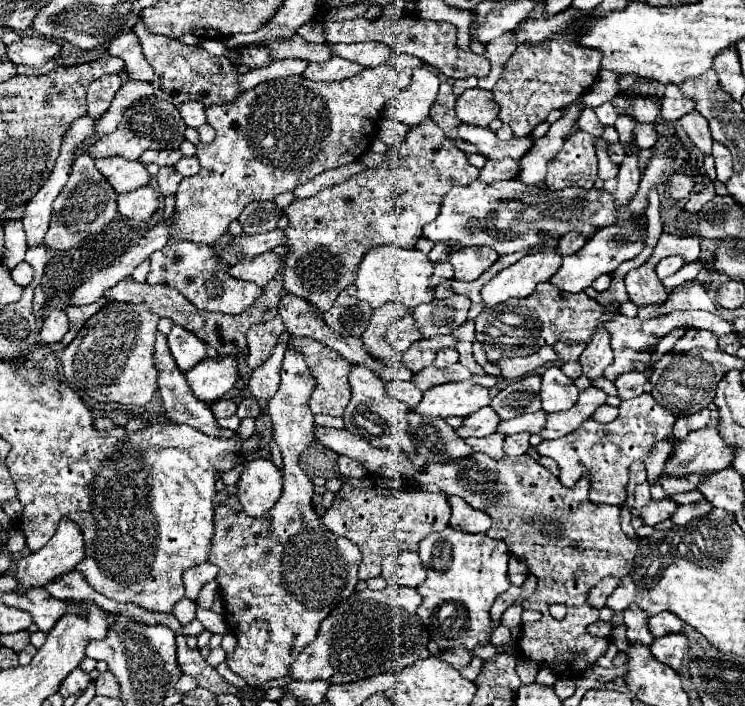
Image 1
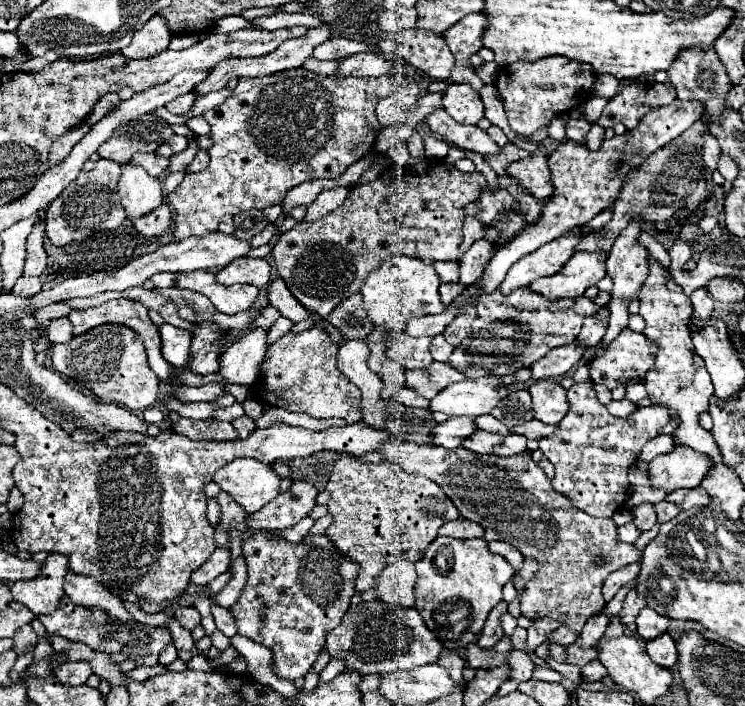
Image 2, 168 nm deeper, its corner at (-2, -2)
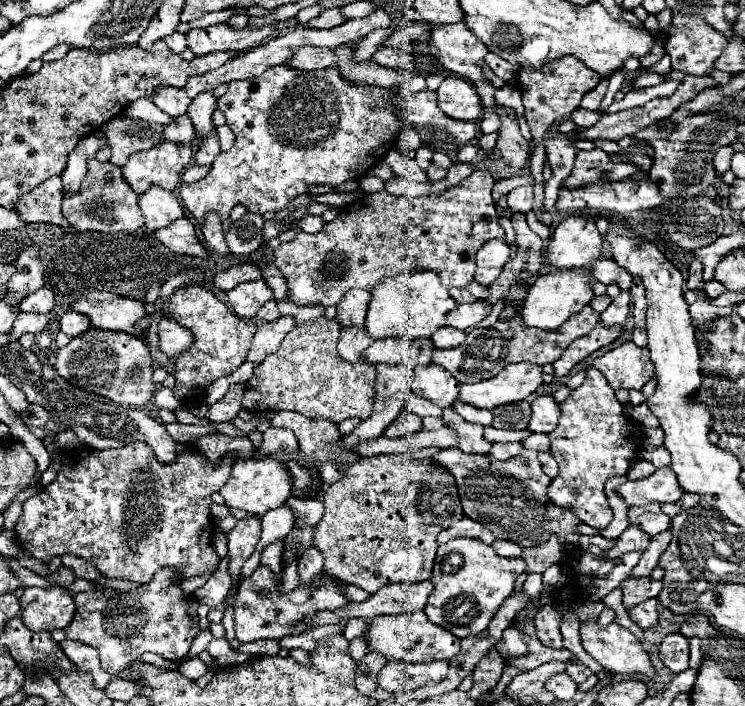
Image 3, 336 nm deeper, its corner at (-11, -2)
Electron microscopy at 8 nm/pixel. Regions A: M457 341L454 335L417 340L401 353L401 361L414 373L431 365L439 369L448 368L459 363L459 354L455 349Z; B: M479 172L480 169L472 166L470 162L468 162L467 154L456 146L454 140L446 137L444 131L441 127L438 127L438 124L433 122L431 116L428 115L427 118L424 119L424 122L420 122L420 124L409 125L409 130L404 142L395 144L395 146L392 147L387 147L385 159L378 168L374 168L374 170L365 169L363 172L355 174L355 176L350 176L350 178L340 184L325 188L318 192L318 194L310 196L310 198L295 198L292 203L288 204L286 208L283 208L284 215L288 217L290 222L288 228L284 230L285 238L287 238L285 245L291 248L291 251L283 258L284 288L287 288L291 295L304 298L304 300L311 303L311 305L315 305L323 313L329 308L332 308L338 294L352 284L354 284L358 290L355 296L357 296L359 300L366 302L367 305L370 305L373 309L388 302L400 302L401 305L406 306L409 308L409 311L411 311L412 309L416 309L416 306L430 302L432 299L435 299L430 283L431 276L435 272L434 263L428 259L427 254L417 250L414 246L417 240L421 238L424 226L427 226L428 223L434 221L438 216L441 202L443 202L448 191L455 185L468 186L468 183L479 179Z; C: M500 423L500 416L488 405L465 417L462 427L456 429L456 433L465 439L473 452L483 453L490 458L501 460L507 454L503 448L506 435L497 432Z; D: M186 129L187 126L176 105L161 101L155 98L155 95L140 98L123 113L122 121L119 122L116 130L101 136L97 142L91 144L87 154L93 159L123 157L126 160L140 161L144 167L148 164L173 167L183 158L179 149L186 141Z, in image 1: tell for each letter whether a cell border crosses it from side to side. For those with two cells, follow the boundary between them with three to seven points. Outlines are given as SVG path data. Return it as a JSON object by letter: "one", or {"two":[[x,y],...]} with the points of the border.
{"A":{"two":[[454,347],[440,349],[435,354],[433,364]]},"B":{"two":[[414,248],[390,244],[374,245],[357,265],[353,283]]},"C":{"two":[[496,430],[494,433],[481,437],[469,436],[465,439]]},"D":{"two":[[178,150],[148,149],[138,158],[139,160]]}}

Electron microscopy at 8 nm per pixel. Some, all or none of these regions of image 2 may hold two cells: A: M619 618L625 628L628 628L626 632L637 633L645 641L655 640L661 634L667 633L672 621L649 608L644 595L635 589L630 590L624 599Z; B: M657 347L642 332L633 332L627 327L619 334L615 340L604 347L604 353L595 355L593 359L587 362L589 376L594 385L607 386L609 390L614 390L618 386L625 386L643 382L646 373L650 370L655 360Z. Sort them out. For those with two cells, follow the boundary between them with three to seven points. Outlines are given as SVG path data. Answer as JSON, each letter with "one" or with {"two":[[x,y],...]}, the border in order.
{"A":{"two":[[646,606],[635,616],[634,623],[637,632]]},"B":"one"}

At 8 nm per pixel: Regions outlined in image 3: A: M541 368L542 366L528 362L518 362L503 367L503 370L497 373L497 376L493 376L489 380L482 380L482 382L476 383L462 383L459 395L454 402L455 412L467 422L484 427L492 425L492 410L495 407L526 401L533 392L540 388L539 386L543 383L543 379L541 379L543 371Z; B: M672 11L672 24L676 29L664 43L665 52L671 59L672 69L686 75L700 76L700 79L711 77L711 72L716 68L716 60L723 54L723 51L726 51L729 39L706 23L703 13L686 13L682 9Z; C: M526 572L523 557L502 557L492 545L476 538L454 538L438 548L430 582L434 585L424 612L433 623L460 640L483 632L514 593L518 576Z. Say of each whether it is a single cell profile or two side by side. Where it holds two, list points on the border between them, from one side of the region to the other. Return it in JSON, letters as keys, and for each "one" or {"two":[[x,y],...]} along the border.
{"A":{"two":[[456,401],[459,400],[475,407],[491,410]]},"B":"one","C":"one"}

